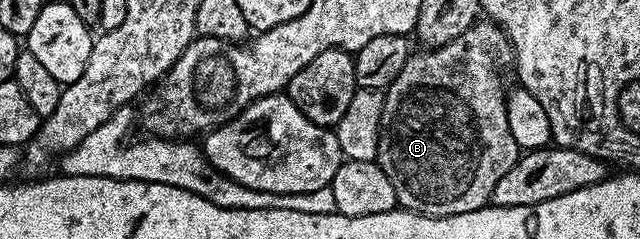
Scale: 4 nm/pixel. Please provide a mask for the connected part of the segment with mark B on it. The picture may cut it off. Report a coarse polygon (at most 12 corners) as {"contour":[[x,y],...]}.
{"contour":[[476,22],[384,89],[376,162],[420,216],[478,212],[519,149]]}

